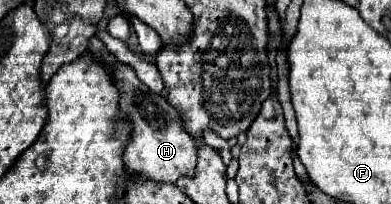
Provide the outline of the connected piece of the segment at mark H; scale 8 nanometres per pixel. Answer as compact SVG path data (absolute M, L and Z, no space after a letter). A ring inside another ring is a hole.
M91 38L89 52L93 52L95 58L103 60L113 70L117 78L117 86L121 90L123 116L133 126L133 132L123 156L129 174L135 180L153 180L159 184L175 184L179 176L195 176L197 142L185 132L181 114L165 98L151 92L143 82L139 82L135 70L127 64L121 64L113 54L109 54L105 44L99 38Z

